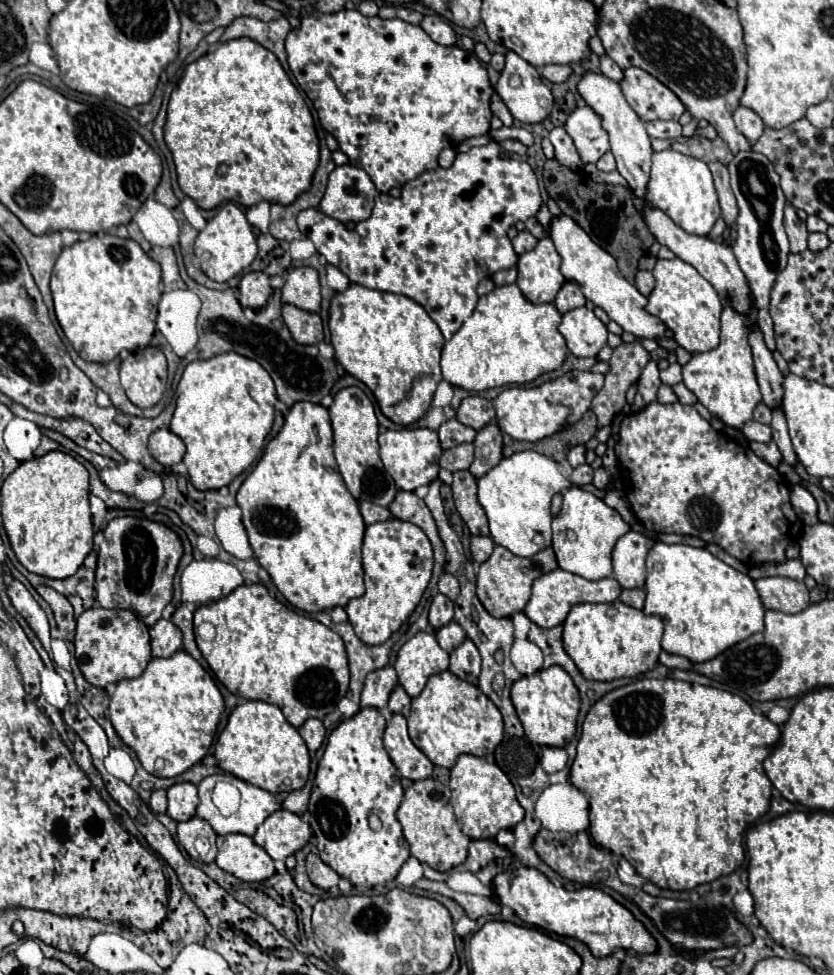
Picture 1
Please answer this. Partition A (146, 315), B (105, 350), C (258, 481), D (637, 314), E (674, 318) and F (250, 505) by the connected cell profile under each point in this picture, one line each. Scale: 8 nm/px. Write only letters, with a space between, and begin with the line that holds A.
A B
C F
D
E

